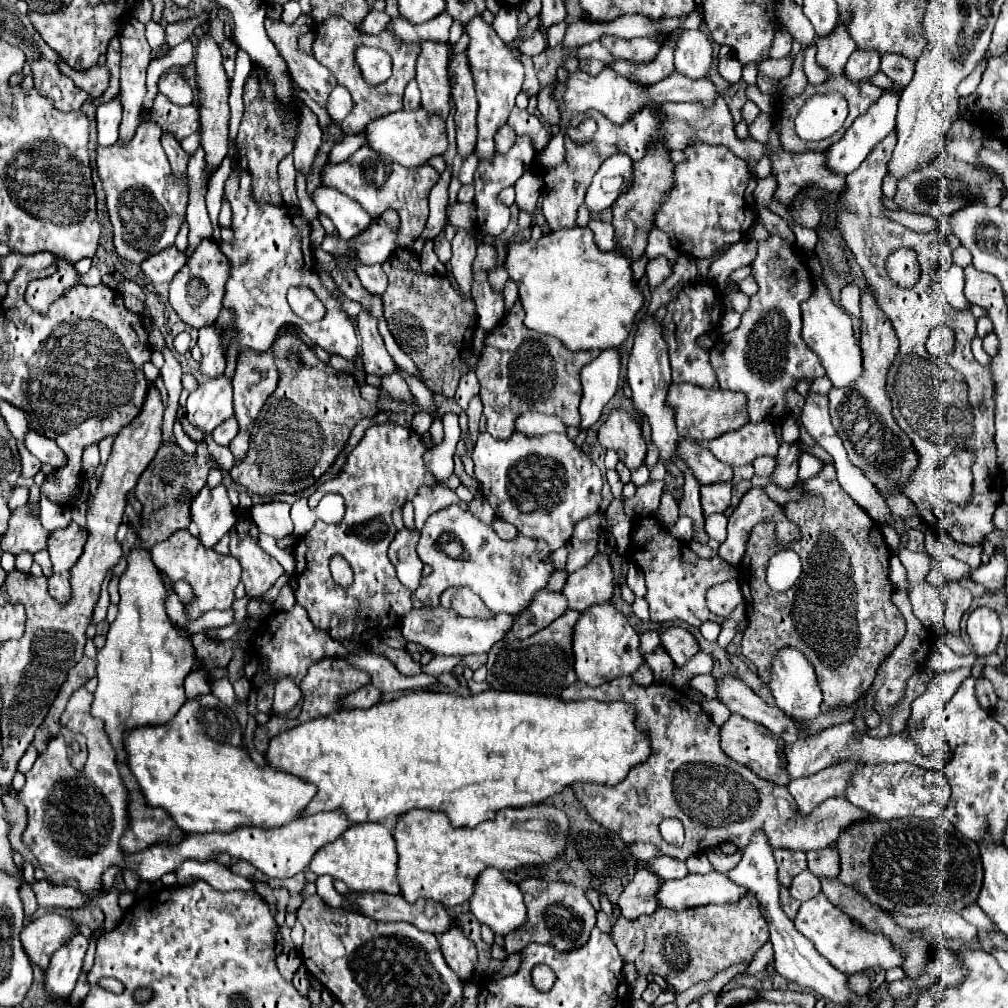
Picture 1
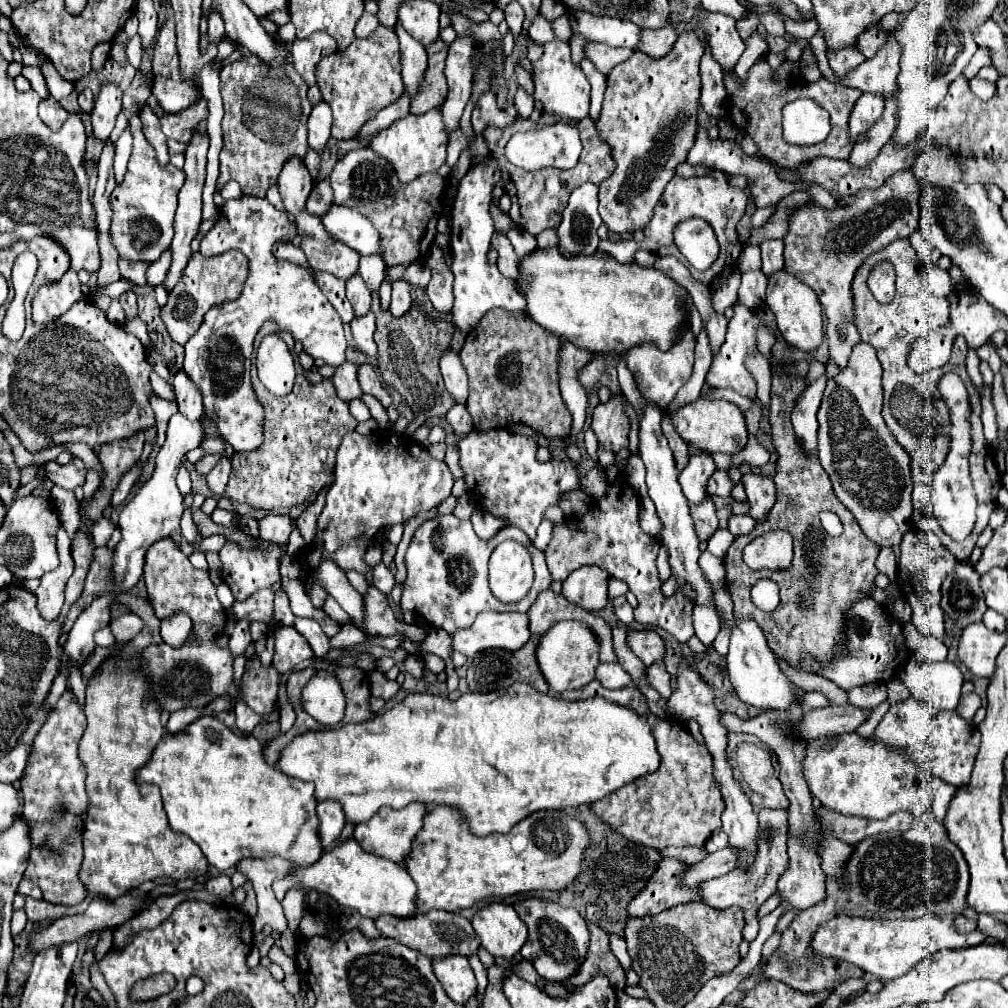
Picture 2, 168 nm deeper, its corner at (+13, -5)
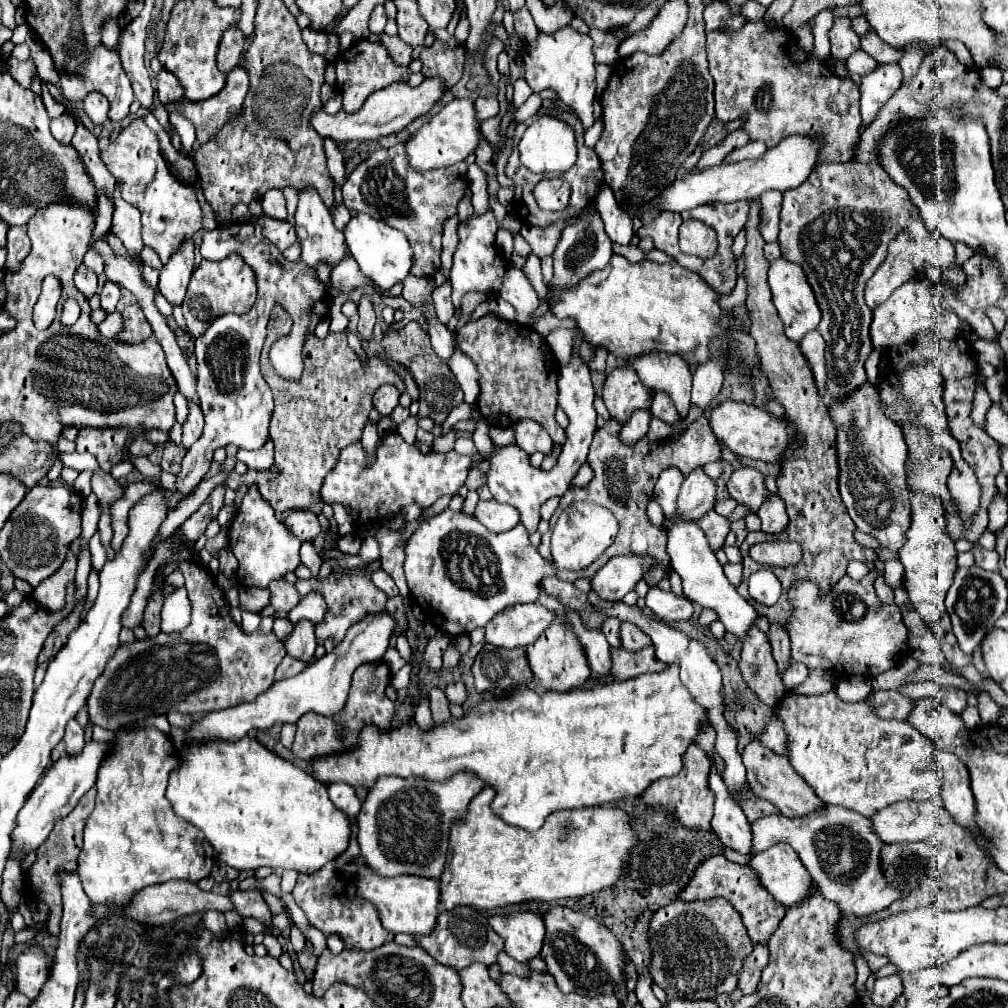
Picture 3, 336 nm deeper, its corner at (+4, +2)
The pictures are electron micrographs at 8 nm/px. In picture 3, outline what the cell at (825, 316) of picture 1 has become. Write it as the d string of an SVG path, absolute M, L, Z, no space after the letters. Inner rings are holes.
M778 258L776 262L770 264L768 284L770 284L770 290L772 290L774 306L776 306L778 314L780 314L780 318L782 318L782 322L784 322L788 338L800 342L804 338L804 334L818 328L820 308L818 308L818 302L814 298L814 292L810 290L810 284L806 282L802 266L798 266L796 262L790 262L786 258Z

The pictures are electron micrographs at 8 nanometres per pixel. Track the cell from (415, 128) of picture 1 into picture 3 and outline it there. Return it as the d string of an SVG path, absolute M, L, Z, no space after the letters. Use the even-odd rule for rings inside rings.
M468 98L452 100L438 114L432 116L430 122L426 122L414 136L410 136L404 146L406 154L410 158L410 166L418 172L444 168L456 162L462 162L470 152L474 152L476 144L480 142L478 134L478 122L474 118L474 104Z

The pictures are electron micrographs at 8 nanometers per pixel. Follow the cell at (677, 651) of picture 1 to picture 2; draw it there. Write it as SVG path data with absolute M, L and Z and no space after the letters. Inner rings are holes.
M627 631L627 645L629 649L645 663L651 665L655 661L661 661L665 655L665 645L663 639L655 631Z

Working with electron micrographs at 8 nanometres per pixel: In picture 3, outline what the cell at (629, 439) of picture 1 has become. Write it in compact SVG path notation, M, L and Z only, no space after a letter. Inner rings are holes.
M630 366L616 368L604 382L604 404L610 416L618 422L628 422L634 410L648 410L654 392L646 388Z

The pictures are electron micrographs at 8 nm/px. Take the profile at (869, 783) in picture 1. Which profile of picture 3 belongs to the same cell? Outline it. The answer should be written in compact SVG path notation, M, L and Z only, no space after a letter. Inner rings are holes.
M834 690L818 696L786 696L782 700L780 718L784 720L784 728L790 738L788 760L792 768L814 788L816 796L824 804L844 806L868 818L894 802L924 802L934 800L940 794L942 778L938 778L938 766L934 766L934 758L938 754L936 746L908 722L882 720L874 716L866 702L846 704Z

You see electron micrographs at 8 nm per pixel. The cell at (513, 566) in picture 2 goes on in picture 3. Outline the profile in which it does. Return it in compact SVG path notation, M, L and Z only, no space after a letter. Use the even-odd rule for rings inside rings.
M574 360L568 366L564 366L560 370L560 378L558 378L558 390L560 390L560 408L564 408L564 412L570 418L570 424L566 428L568 440L562 446L562 454L558 458L558 464L552 470L540 470L534 468L530 464L530 456L518 448L516 444L510 446L492 446L492 452L488 456L490 462L490 470L486 474L488 482L486 486L490 488L492 496L498 502L506 502L512 504L520 510L522 516L522 524L526 526L526 530L532 534L538 530L538 522L540 522L540 506L550 500L552 496L560 496L570 488L572 478L576 476L576 472L580 470L580 466L586 462L588 456L588 448L592 442L592 436L596 432L596 410L594 410L594 388L592 388L592 380L590 380L590 370L588 366L582 364L582 360Z

